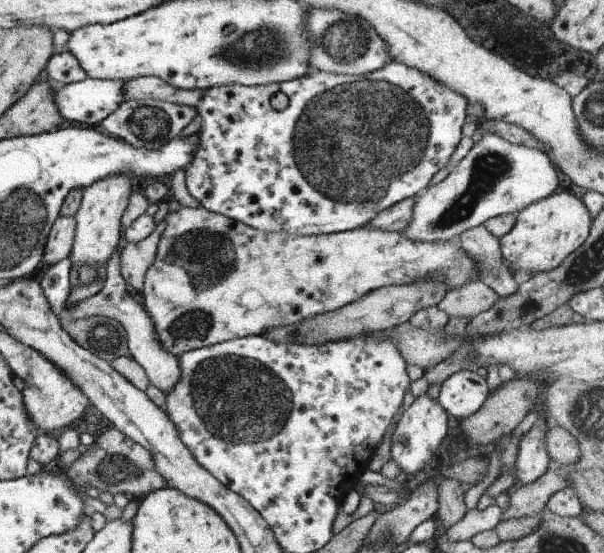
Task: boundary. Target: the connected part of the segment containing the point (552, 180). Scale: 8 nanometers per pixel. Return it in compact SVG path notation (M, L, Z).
M482 133L482 139L472 146L468 154L460 161L455 171L436 185L427 187L416 194L416 203L412 209L410 225L403 231L404 235L412 241L453 241L466 229L482 225L488 219L522 211L529 205L552 195L558 188L559 170L546 152L536 147L526 147L510 143L494 133Z

